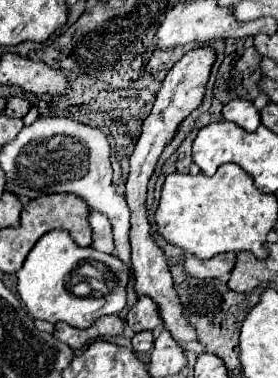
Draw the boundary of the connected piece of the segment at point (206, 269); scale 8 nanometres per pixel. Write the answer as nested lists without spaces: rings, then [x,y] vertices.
[[[223,253],[223,255],[215,255],[211,259],[207,259],[207,261],[201,261],[201,259],[195,259],[193,255],[187,255],[183,261],[183,267],[185,267],[187,275],[191,275],[191,277],[215,279],[233,269],[235,257],[237,257],[235,253]]]

